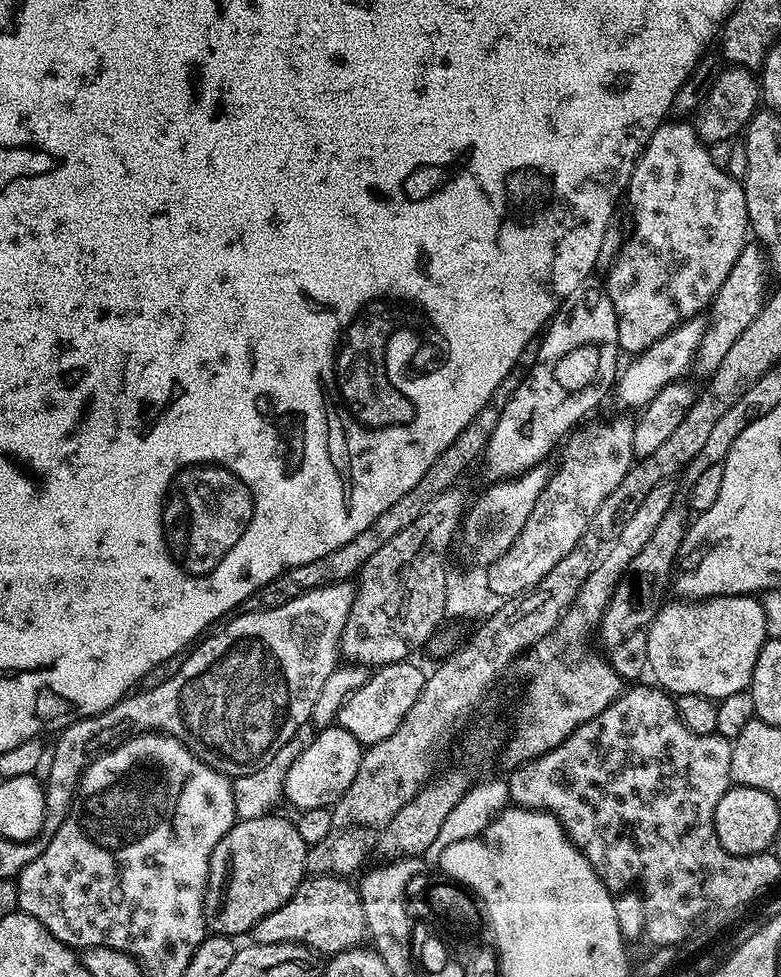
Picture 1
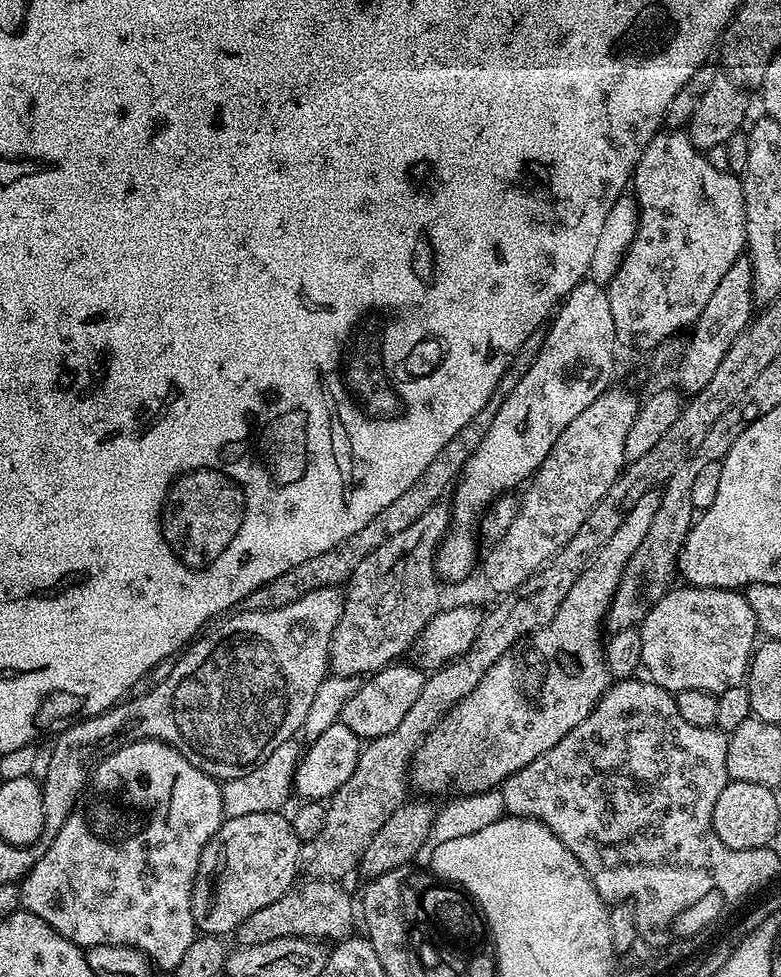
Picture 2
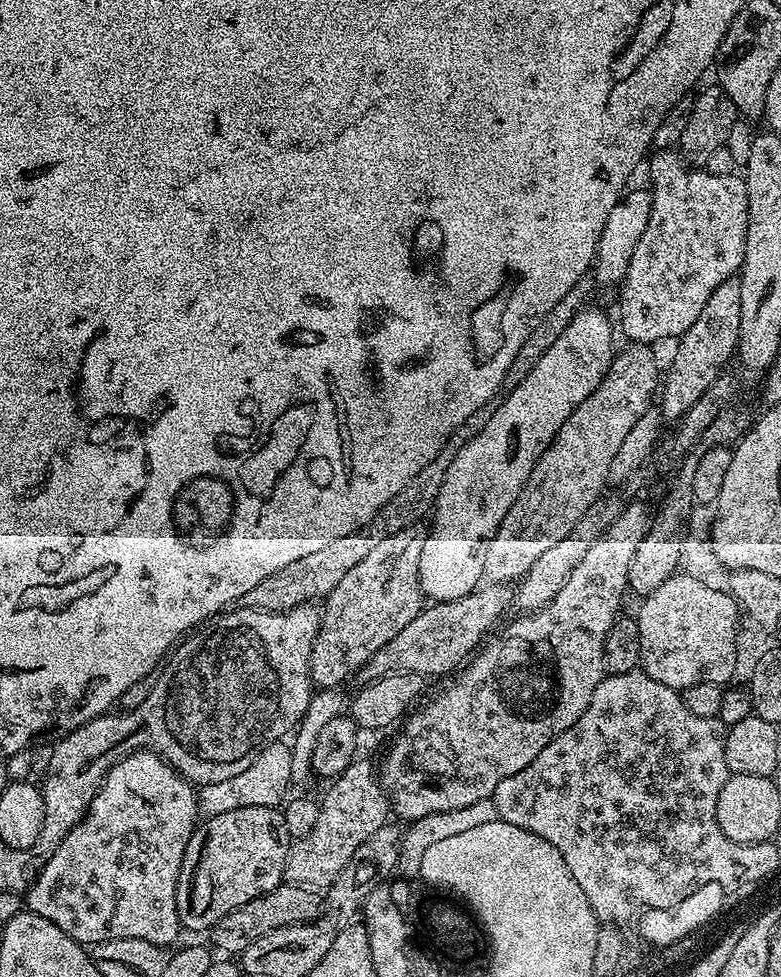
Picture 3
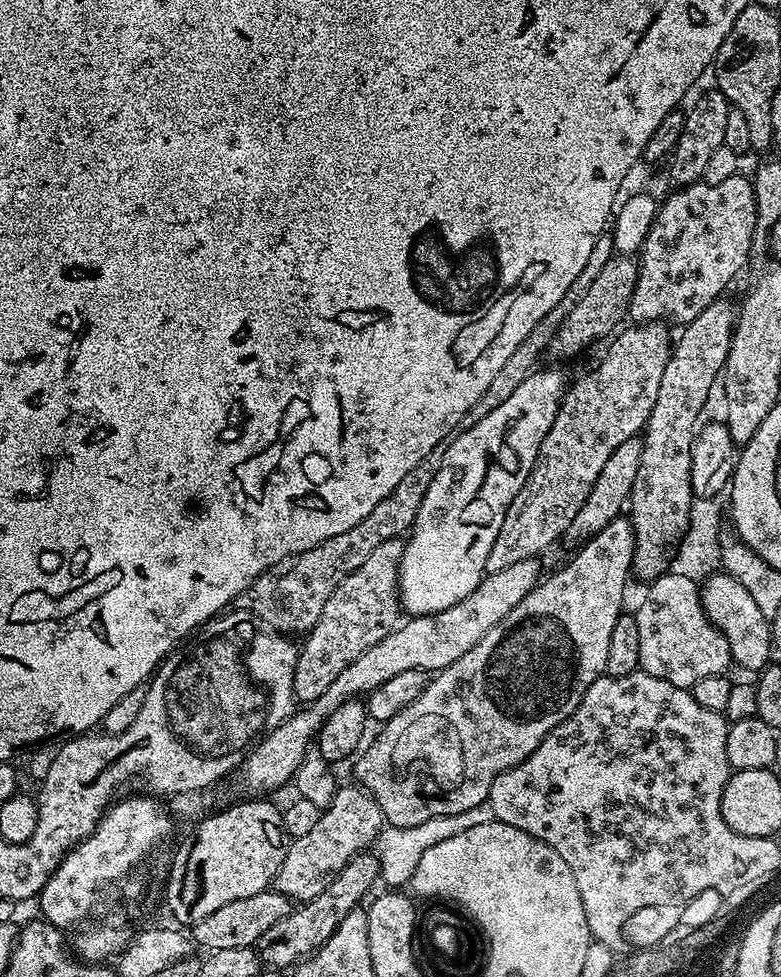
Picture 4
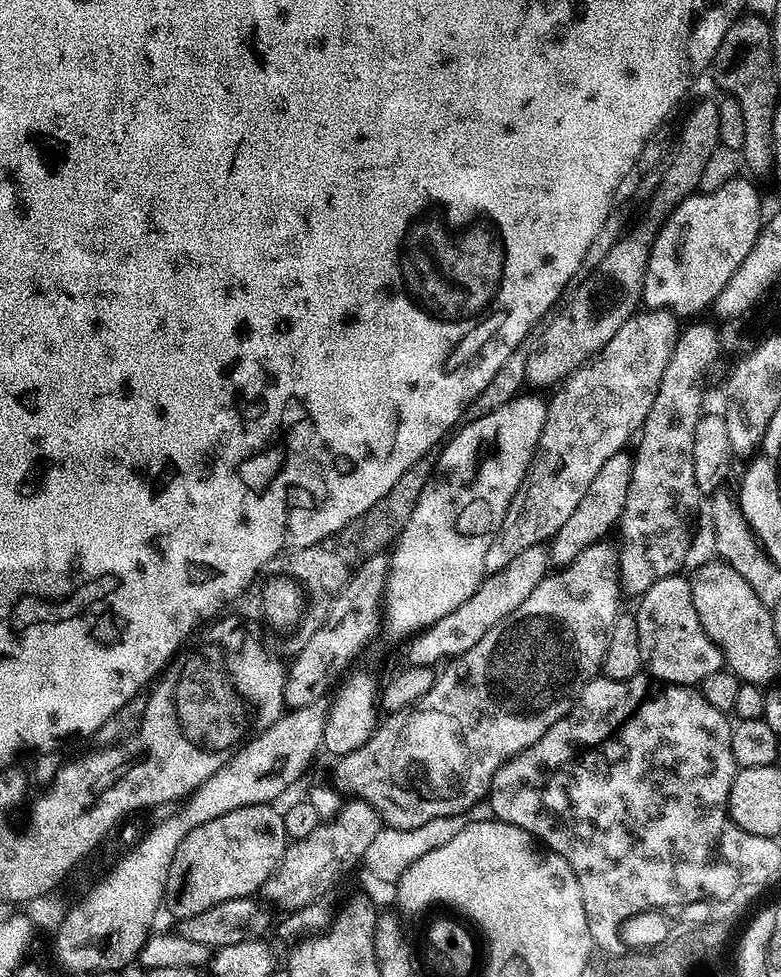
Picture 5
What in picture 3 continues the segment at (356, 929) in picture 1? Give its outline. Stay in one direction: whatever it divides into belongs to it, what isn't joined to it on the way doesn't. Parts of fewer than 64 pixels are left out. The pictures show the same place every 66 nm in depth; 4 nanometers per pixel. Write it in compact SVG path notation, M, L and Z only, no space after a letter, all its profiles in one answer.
M281 882L274 890L246 902L246 906L238 906L238 910L219 920L210 930L211 947L216 950L221 948L224 951L221 953L224 954L239 954L246 950L246 946L250 946L250 942L258 942L258 938L270 934L270 930L295 924L310 924L313 920L319 920L322 915L320 896L321 893L311 887Z

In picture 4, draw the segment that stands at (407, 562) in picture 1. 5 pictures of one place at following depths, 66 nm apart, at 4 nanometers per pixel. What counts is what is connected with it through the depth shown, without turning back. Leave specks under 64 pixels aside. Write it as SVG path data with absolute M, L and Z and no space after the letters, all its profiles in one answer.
M397 538L382 542L347 576L330 594L322 614L311 632L303 637L304 648L299 649L294 670L294 694L297 701L311 702L330 689L330 682L346 666L365 654L397 627L396 619L402 616L400 606L400 559L404 553L405 541Z

